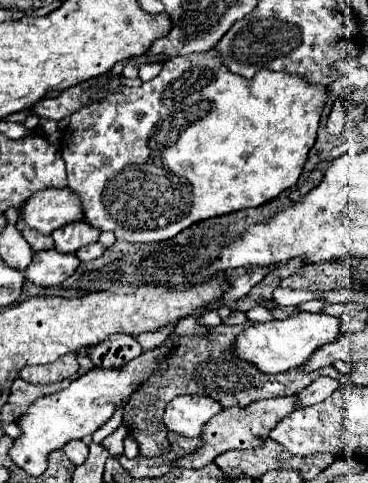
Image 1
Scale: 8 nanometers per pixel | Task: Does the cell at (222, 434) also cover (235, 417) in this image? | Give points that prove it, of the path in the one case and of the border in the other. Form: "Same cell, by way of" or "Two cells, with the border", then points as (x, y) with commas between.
Same cell, by way of (228, 424)

